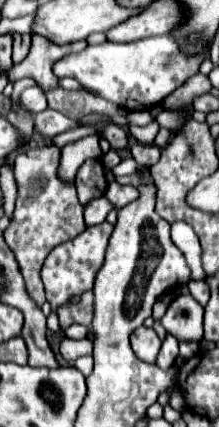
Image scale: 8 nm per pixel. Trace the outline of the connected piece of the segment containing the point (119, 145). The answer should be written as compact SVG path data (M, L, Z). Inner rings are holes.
M106 124L102 136L110 142L110 146L114 150L122 150L122 148L128 146L128 134L126 134L126 130L120 128L120 126L116 126L116 124Z

